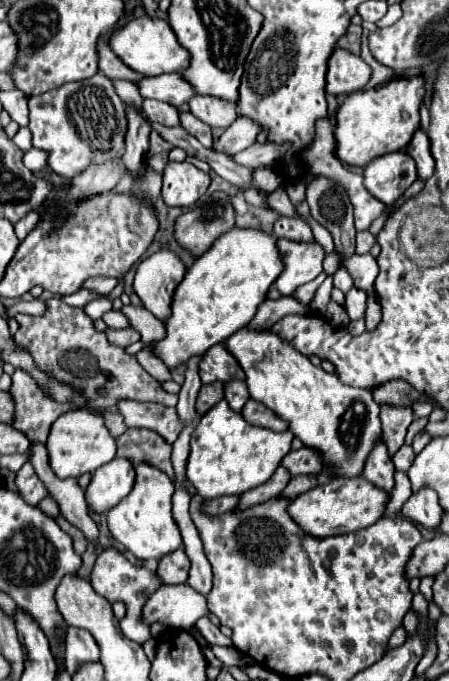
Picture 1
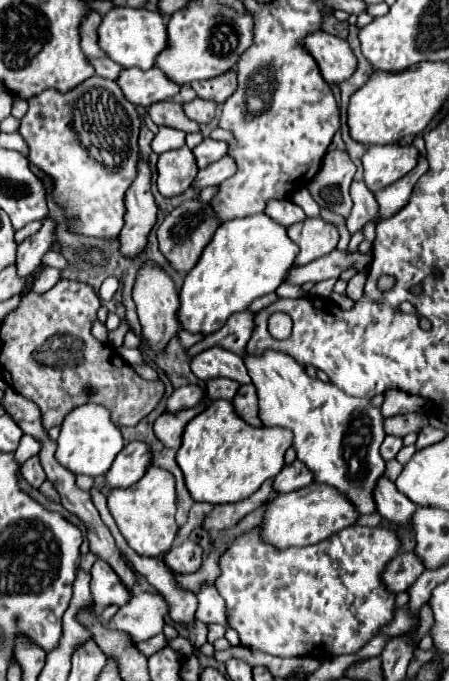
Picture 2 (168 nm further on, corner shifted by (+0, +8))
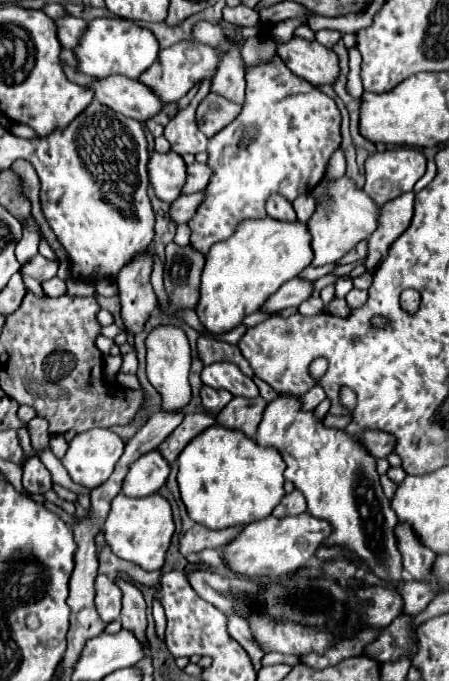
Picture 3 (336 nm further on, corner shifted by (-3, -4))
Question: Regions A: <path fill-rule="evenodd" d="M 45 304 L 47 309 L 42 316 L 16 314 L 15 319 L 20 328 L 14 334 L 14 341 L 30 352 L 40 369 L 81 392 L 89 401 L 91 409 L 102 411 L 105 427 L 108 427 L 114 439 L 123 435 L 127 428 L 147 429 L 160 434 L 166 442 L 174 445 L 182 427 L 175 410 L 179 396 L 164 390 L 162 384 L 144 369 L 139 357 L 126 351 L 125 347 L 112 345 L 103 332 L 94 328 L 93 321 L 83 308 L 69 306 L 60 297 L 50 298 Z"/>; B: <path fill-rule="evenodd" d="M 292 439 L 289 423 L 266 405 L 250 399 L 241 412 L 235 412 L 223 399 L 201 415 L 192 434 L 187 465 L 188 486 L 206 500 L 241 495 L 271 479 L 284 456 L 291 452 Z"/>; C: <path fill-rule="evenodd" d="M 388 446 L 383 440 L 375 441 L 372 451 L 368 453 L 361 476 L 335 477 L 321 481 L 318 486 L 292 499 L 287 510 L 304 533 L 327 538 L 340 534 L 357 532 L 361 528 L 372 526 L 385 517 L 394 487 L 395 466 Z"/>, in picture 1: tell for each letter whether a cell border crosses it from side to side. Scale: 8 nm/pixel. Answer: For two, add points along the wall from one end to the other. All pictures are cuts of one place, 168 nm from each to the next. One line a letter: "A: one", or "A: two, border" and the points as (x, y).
A: two, border (174, 407), (156, 401), (121, 398), (116, 407), (127, 427)
B: two, border (241, 412), (241, 415), (254, 425), (262, 425), (275, 431), (288, 429)
C: two, border (362, 475), (376, 485), (390, 493)

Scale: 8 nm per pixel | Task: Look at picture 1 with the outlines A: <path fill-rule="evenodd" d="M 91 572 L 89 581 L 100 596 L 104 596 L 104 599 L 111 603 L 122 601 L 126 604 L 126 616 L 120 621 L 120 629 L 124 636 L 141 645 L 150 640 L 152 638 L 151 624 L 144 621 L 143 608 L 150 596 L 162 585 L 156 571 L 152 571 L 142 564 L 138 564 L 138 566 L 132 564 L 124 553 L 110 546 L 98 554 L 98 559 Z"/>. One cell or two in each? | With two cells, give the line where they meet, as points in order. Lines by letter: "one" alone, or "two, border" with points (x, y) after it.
A: one

